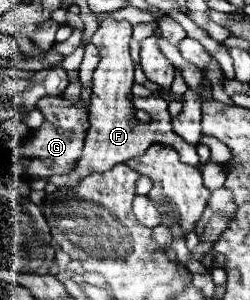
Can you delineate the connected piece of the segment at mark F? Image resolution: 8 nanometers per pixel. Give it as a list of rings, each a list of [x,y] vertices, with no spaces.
[[[103,20],[97,28],[97,32],[93,34],[91,42],[97,46],[99,50],[99,66],[93,74],[93,92],[91,92],[91,104],[89,104],[89,130],[85,134],[83,140],[83,156],[79,158],[79,162],[75,164],[75,168],[69,174],[61,174],[61,176],[51,176],[49,180],[57,186],[57,188],[71,188],[75,186],[83,176],[95,172],[105,172],[115,164],[127,162],[129,158],[139,156],[143,150],[149,148],[151,142],[161,140],[161,144],[173,146],[179,154],[181,160],[201,168],[203,164],[197,158],[195,146],[187,144],[183,138],[179,138],[173,128],[171,128],[171,116],[165,114],[165,120],[159,122],[139,122],[133,114],[133,94],[131,94],[131,86],[133,86],[133,60],[129,56],[129,40],[131,40],[131,24],[129,22],[115,22],[115,20]]]

